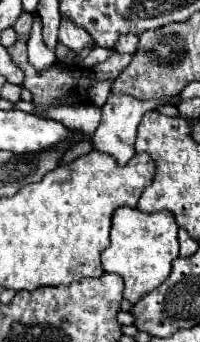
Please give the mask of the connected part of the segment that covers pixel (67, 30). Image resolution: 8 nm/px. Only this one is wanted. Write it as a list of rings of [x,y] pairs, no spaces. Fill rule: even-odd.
[[[61,20],[59,40],[73,52],[83,52],[85,48],[95,48],[95,40],[81,26],[73,24],[71,20]]]

